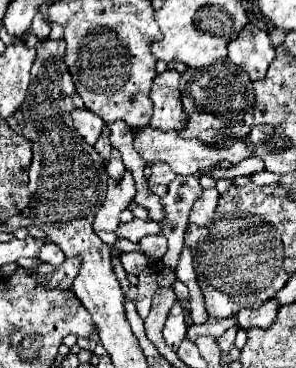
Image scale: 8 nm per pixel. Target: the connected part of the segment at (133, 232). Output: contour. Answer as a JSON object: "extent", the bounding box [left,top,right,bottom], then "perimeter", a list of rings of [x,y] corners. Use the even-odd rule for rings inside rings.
{"extent":[115,218,161,242],"perimeter":[[[133,218],[127,224],[119,224],[117,230],[115,230],[115,234],[119,238],[131,240],[131,242],[139,242],[143,236],[147,236],[147,234],[159,234],[159,232],[161,232],[159,222],[145,222],[145,220],[139,220],[139,218]]]}

